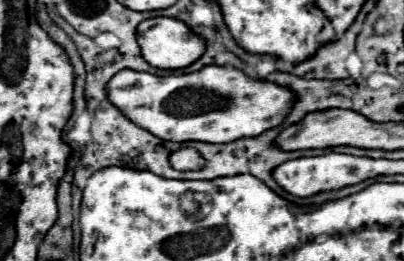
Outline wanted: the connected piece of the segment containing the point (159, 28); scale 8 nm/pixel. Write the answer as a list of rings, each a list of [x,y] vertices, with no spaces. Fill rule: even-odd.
[[[166,16],[144,20],[138,26],[138,42],[140,42],[140,50],[142,50],[144,60],[156,68],[162,68],[162,70],[186,68],[192,62],[196,62],[206,50],[206,42],[202,36],[194,34],[182,20],[166,18]]]

